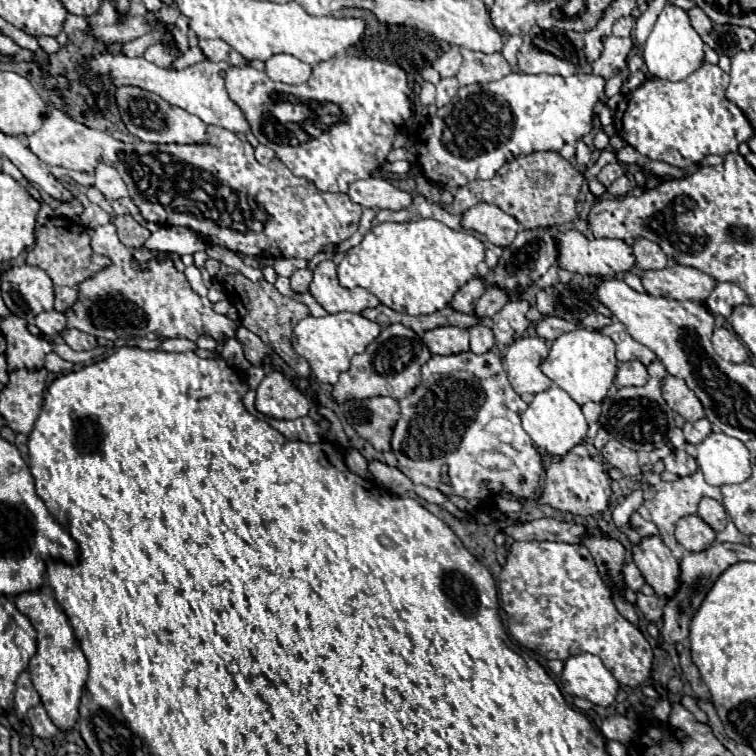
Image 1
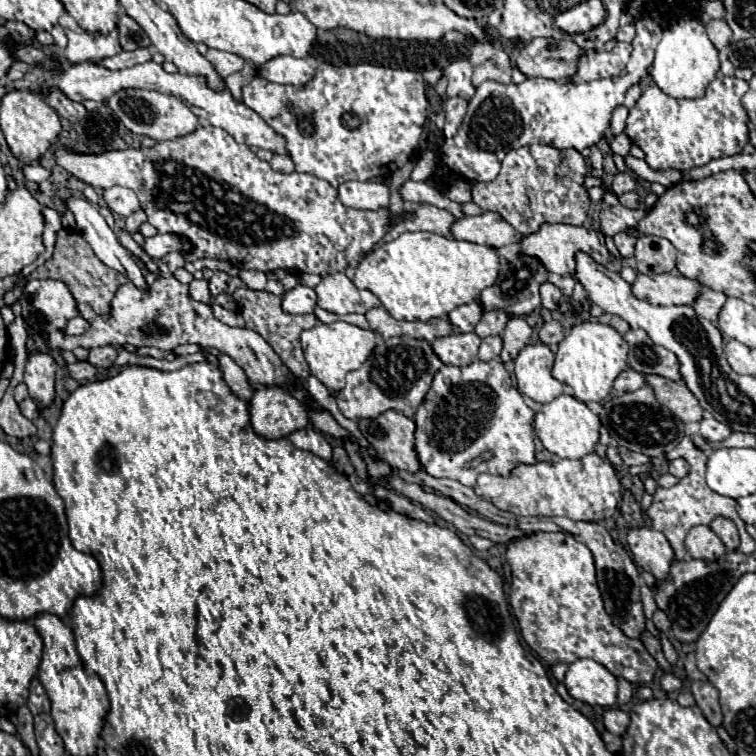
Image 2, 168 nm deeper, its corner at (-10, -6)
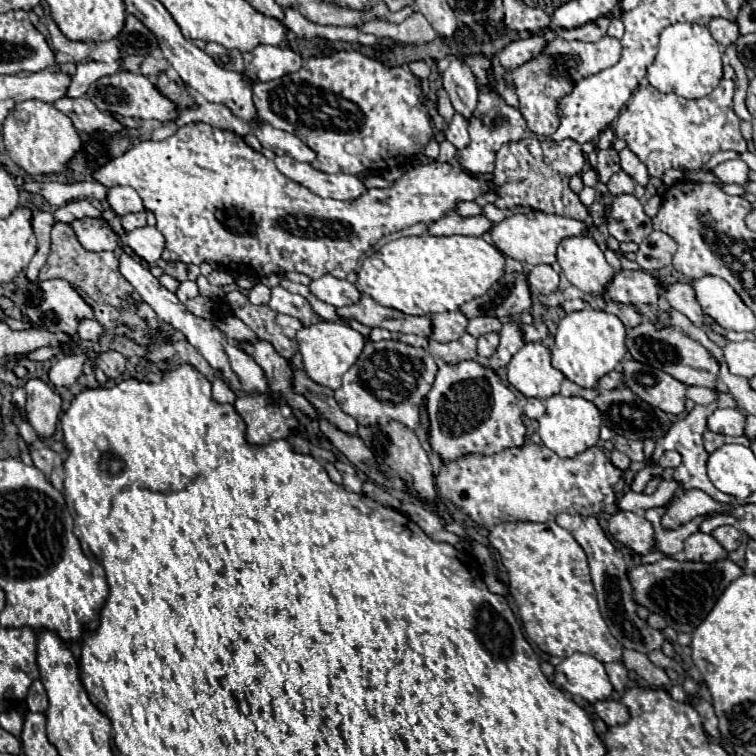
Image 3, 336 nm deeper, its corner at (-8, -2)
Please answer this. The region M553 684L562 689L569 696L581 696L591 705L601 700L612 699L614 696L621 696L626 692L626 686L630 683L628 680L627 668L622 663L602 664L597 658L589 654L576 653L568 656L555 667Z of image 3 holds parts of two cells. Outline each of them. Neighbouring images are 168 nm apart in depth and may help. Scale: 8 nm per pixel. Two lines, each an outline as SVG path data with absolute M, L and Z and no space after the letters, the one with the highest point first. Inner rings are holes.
M589 654L568 656L555 667L554 672L554 685L571 697L581 696L591 705L615 696L604 665Z
M608 663L604 664L605 671L607 671L607 676L614 688L615 696L619 697L624 692L626 692L626 686L630 683L628 680L627 668L625 668L622 663Z

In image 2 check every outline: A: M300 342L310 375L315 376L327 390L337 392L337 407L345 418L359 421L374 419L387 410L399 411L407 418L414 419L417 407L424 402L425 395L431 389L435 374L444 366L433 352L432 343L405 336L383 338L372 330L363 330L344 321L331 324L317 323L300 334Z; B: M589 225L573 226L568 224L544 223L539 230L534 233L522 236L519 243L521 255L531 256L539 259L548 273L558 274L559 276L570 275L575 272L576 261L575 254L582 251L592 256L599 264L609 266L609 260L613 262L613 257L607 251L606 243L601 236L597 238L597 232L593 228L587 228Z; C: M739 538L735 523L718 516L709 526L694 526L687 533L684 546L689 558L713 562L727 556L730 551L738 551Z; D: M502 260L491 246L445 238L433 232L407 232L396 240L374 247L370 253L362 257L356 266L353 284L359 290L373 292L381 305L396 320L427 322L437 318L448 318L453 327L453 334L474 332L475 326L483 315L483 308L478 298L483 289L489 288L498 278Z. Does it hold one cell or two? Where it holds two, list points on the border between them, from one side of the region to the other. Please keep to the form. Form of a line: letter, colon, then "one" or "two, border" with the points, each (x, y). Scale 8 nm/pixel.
A: two, border (377, 336), (368, 356), (359, 367), (346, 374), (345, 384), (337, 393)
B: one
C: two, border (709, 526), (719, 539), (729, 551)
D: two, border (477, 300), (457, 305), (447, 316)

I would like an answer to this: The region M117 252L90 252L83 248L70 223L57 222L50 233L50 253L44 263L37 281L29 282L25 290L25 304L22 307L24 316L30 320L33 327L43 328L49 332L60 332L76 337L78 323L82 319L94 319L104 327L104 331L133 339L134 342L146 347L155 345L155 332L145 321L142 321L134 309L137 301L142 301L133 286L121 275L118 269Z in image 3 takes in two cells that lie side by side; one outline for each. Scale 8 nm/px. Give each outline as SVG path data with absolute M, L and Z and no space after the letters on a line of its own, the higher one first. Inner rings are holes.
M57 222L50 233L50 253L39 271L39 280L67 280L77 294L93 309L94 320L97 320L104 331L133 339L134 342L146 347L155 345L155 332L145 321L142 321L134 309L137 301L142 301L133 286L121 275L118 269L117 252L90 252L83 248L70 223Z
M49 279L29 282L25 290L24 316L33 327L43 328L49 332L60 332L76 337L78 323L82 319L94 319L93 309L77 294L77 290L62 279Z

